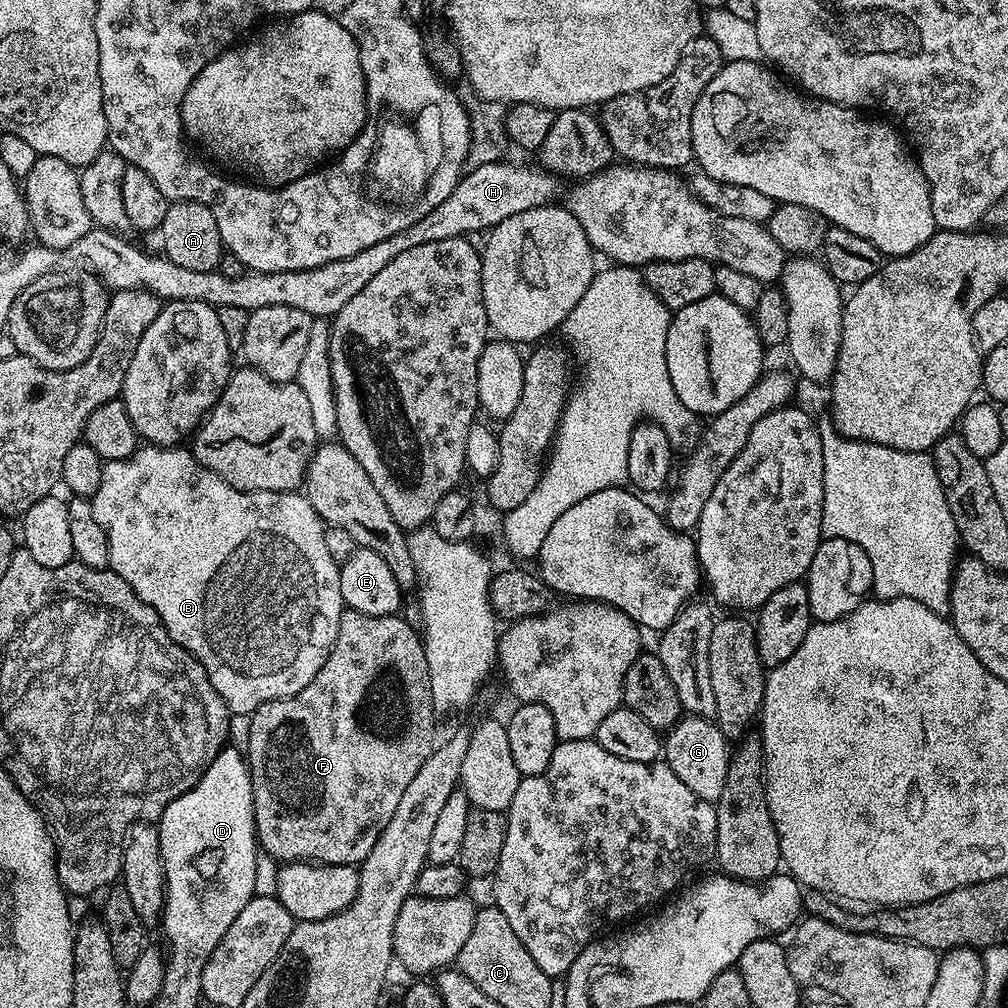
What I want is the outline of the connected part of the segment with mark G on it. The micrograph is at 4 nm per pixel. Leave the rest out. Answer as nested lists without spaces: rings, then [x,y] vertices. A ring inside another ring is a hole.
[[[681,715],[678,723],[667,729],[663,737],[662,760],[698,798],[713,805],[722,798],[722,786],[726,786],[726,770],[730,770],[732,752],[728,737],[722,734],[715,719]]]

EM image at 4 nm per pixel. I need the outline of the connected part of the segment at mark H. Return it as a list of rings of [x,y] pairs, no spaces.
[[[501,162],[498,164],[483,164],[477,168],[465,171],[461,176],[458,186],[454,186],[454,194],[446,198],[444,202],[426,214],[426,218],[419,218],[414,222],[414,226],[406,226],[406,230],[398,230],[398,234],[390,234],[383,242],[378,242],[375,246],[368,246],[358,254],[350,258],[342,258],[338,262],[326,262],[326,266],[318,266],[314,270],[298,270],[297,272],[250,272],[245,271],[242,278],[226,278],[226,274],[221,272],[199,272],[198,270],[186,270],[186,266],[178,266],[170,262],[168,257],[163,254],[150,256],[140,248],[135,248],[128,240],[123,240],[123,235],[107,228],[92,227],[85,236],[78,238],[70,249],[71,255],[74,254],[81,260],[83,267],[87,271],[95,274],[100,283],[109,290],[121,292],[131,288],[144,288],[160,297],[161,301],[185,300],[186,302],[202,302],[209,304],[211,308],[217,309],[222,306],[238,306],[248,313],[258,310],[262,306],[294,306],[298,310],[306,310],[314,318],[331,318],[336,315],[370,278],[375,278],[385,266],[398,254],[403,254],[405,250],[410,250],[413,246],[422,246],[426,242],[442,242],[442,238],[454,238],[462,236],[471,237],[471,232],[487,233],[498,222],[506,222],[506,218],[514,218],[514,214],[522,214],[522,210],[534,210],[542,208],[553,203],[552,200],[559,190],[561,181],[552,173],[539,166],[531,168],[528,164],[508,164]]]

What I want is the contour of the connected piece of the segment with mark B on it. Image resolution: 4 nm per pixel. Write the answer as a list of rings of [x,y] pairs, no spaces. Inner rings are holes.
[[[140,446],[130,458],[105,463],[102,486],[98,486],[98,490],[90,499],[94,518],[98,518],[98,526],[106,530],[108,568],[117,572],[130,586],[130,590],[134,590],[134,594],[142,598],[142,602],[146,602],[155,610],[178,647],[186,649],[204,667],[210,678],[210,686],[218,690],[218,694],[228,703],[229,713],[251,714],[266,701],[287,700],[290,696],[296,696],[298,690],[314,682],[318,670],[322,670],[338,638],[338,626],[346,609],[342,598],[340,564],[330,558],[330,549],[326,546],[324,533],[326,525],[314,510],[314,506],[310,506],[307,496],[299,491],[243,492],[198,463],[187,447]]]

